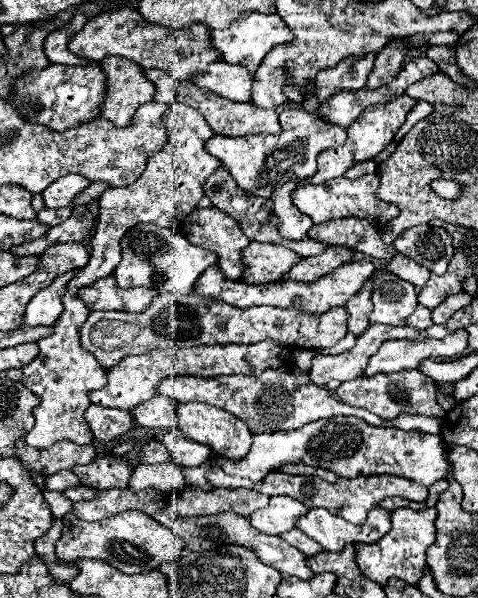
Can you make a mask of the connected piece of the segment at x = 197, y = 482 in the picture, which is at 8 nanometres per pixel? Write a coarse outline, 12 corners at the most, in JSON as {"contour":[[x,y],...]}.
{"contour":[[210,460],[182,470],[188,486],[212,490],[206,480]]}

